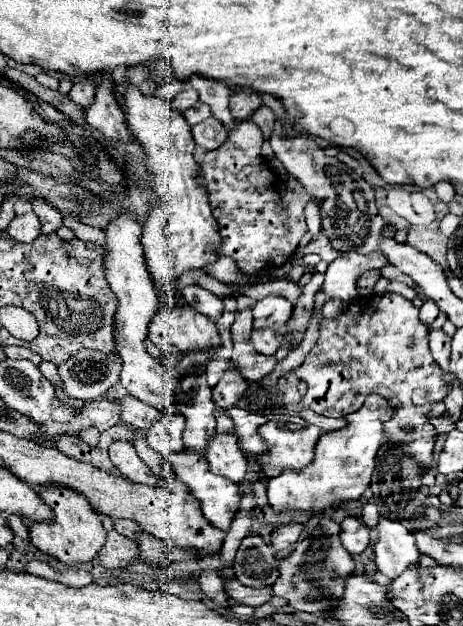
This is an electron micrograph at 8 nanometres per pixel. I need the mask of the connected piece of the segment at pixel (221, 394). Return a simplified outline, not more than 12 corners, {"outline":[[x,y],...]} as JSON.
{"outline":[[226,372],[212,388],[218,408],[236,406],[248,384],[240,372]]}

